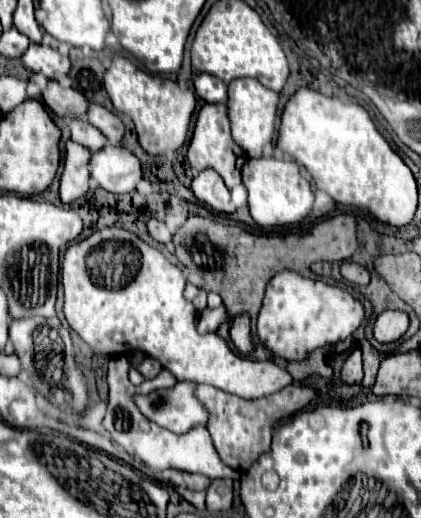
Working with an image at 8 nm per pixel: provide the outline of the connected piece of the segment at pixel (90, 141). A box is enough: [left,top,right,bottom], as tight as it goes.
[68,119,106,151]

